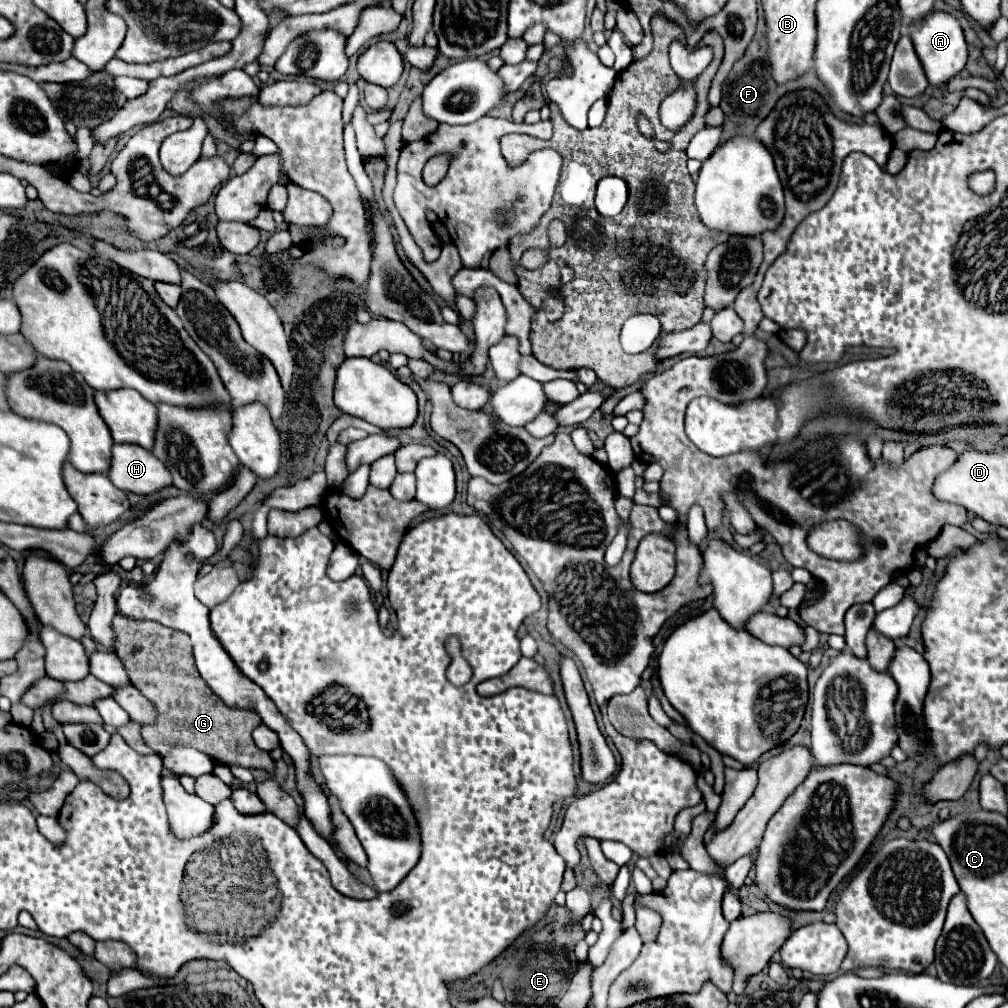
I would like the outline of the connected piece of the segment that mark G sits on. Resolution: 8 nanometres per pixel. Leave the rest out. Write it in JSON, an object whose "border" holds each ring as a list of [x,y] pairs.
{"border":[[[116,613],[112,619],[112,629],[116,633],[116,655],[124,663],[132,685],[140,689],[158,711],[154,725],[142,727],[142,739],[148,747],[158,755],[164,755],[174,745],[188,745],[218,763],[234,763],[246,769],[258,767],[268,773],[274,771],[270,755],[256,749],[252,741],[252,731],[262,723],[262,719],[250,709],[228,709],[228,705],[212,693],[194,665],[190,637],[186,633],[152,621],[136,621],[122,613]]]}

